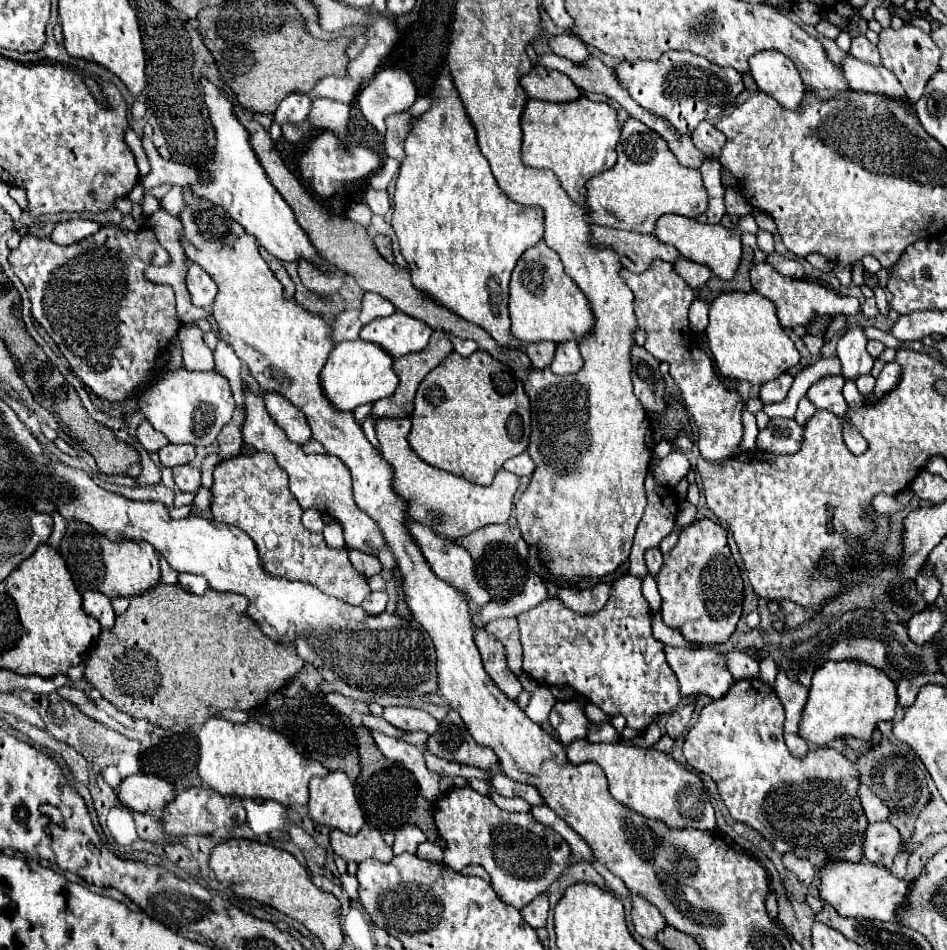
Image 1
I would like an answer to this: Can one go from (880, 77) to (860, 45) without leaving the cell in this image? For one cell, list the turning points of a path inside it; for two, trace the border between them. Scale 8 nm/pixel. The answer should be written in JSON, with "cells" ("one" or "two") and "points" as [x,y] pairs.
{"cells":"two","points":[[849,54],[856,57],[856,59],[867,61],[869,64],[872,65],[880,66],[881,64]]}

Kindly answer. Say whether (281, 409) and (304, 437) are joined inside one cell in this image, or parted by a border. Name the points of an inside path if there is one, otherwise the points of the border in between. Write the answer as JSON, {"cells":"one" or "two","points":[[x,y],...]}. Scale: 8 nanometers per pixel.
{"cells":"one","points":[[298,430]]}

